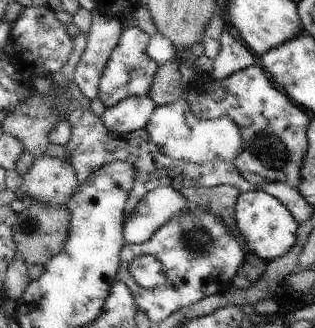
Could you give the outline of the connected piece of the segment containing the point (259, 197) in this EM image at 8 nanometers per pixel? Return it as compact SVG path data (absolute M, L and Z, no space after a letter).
M260 189L242 192L236 204L238 231L254 255L267 263L283 257L291 250L296 242L299 225L285 205Z

